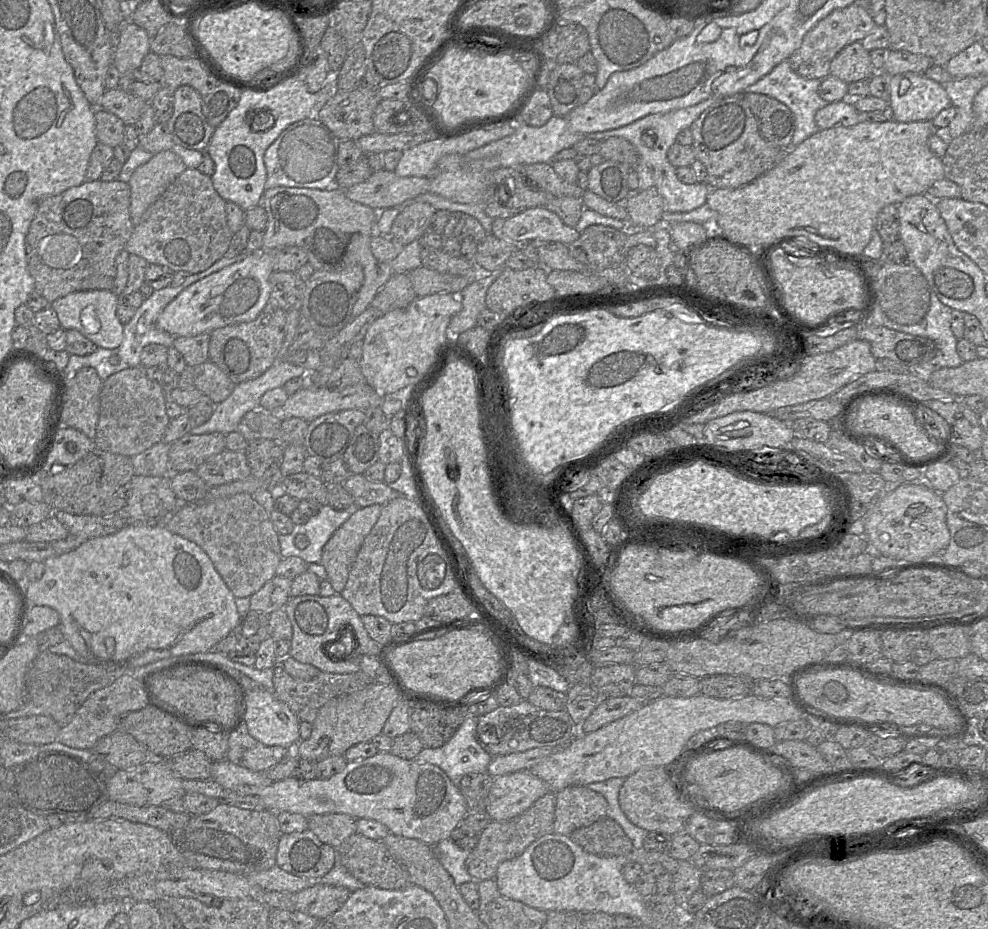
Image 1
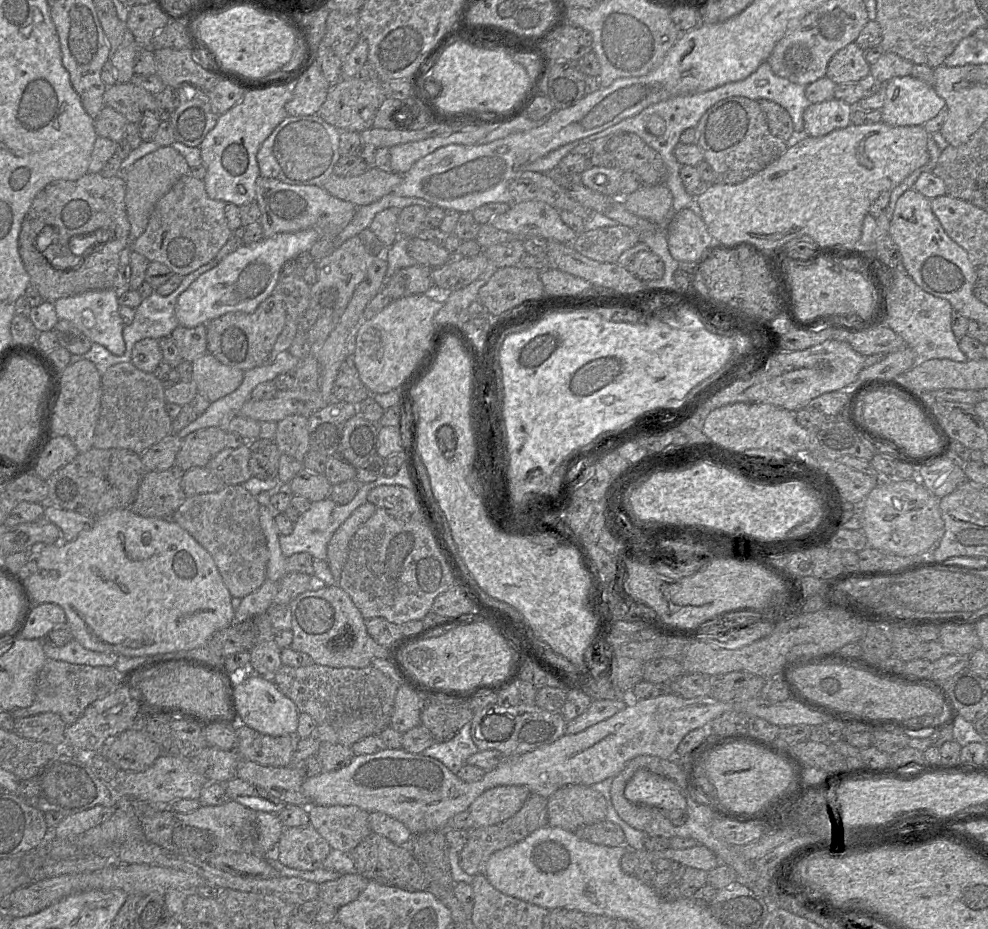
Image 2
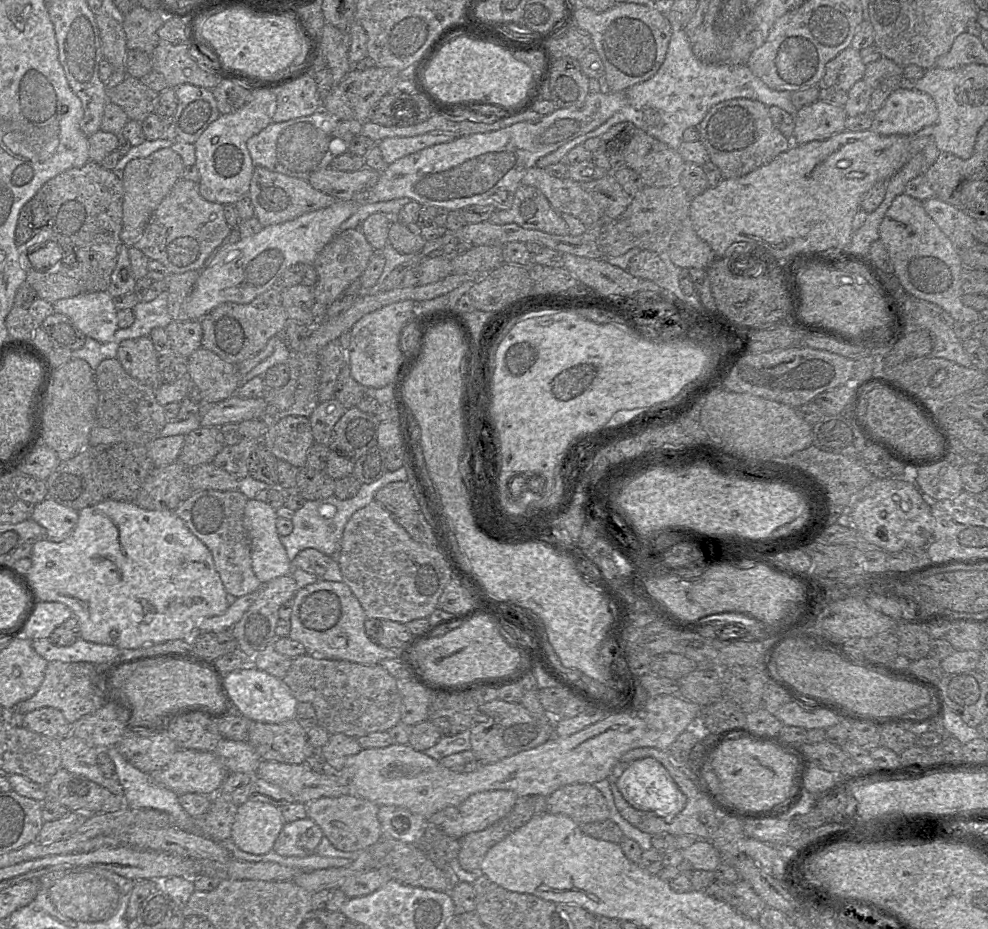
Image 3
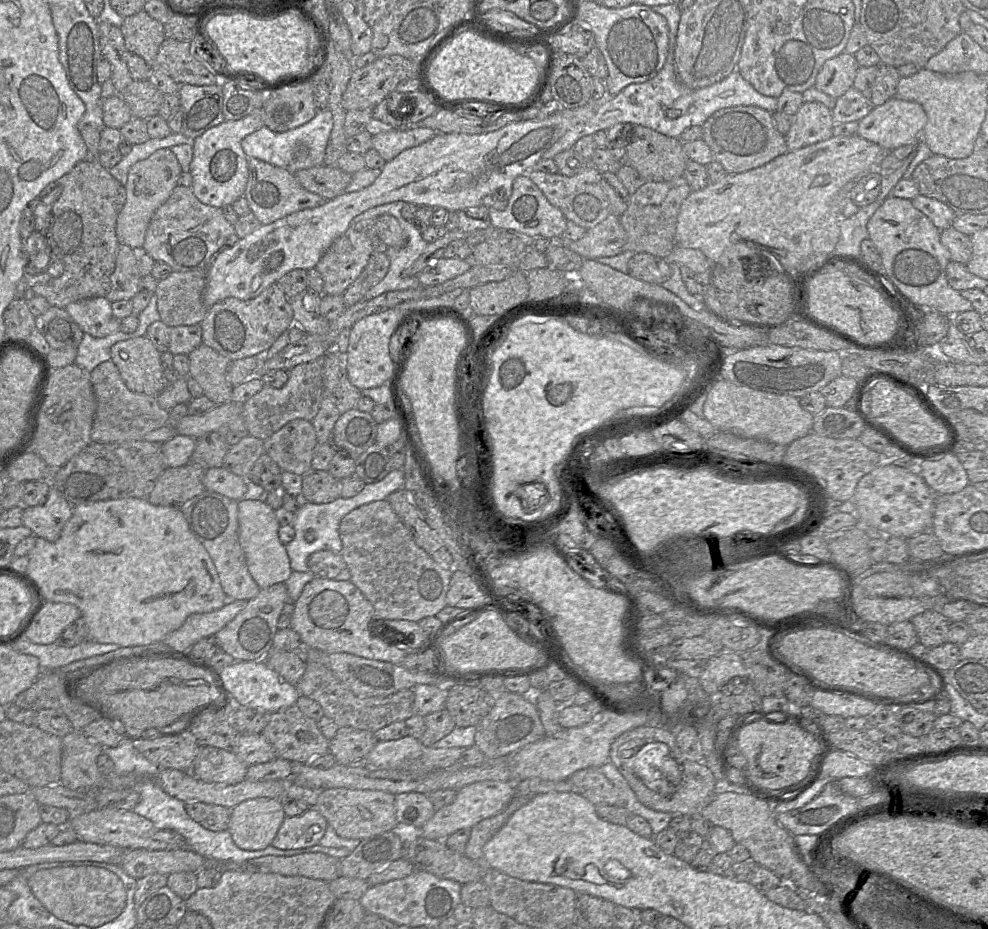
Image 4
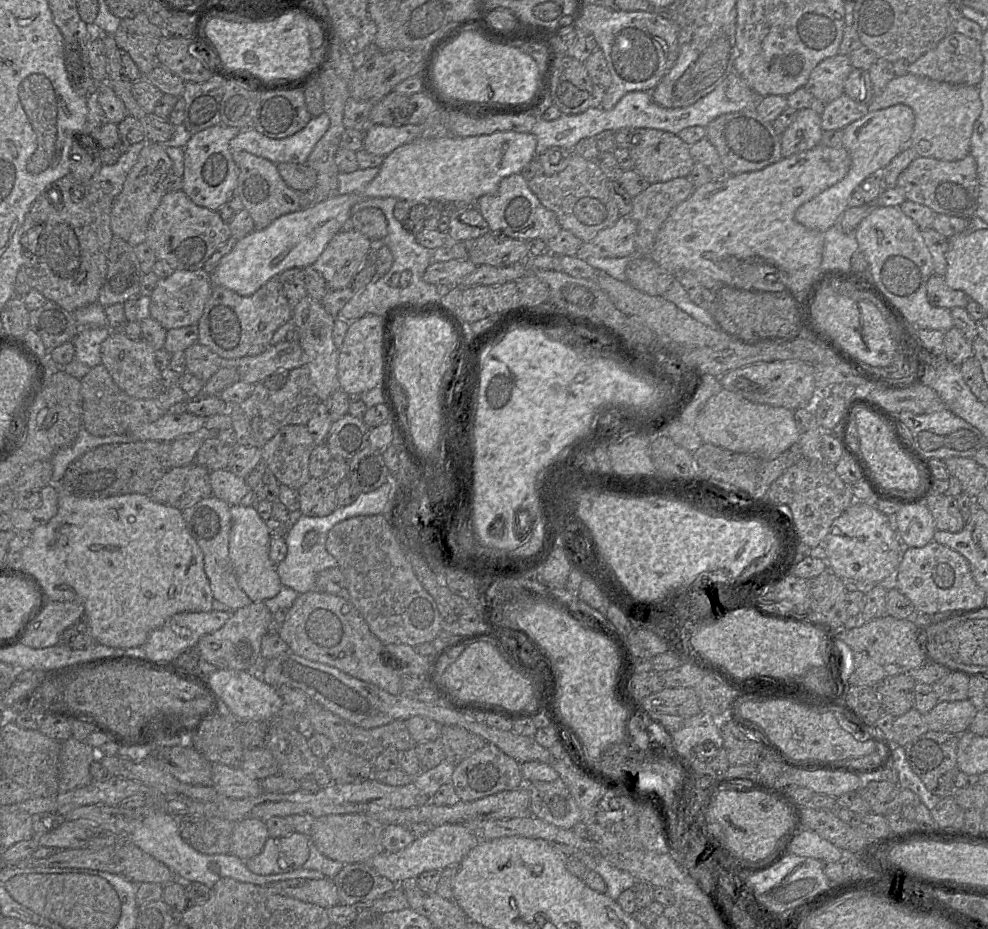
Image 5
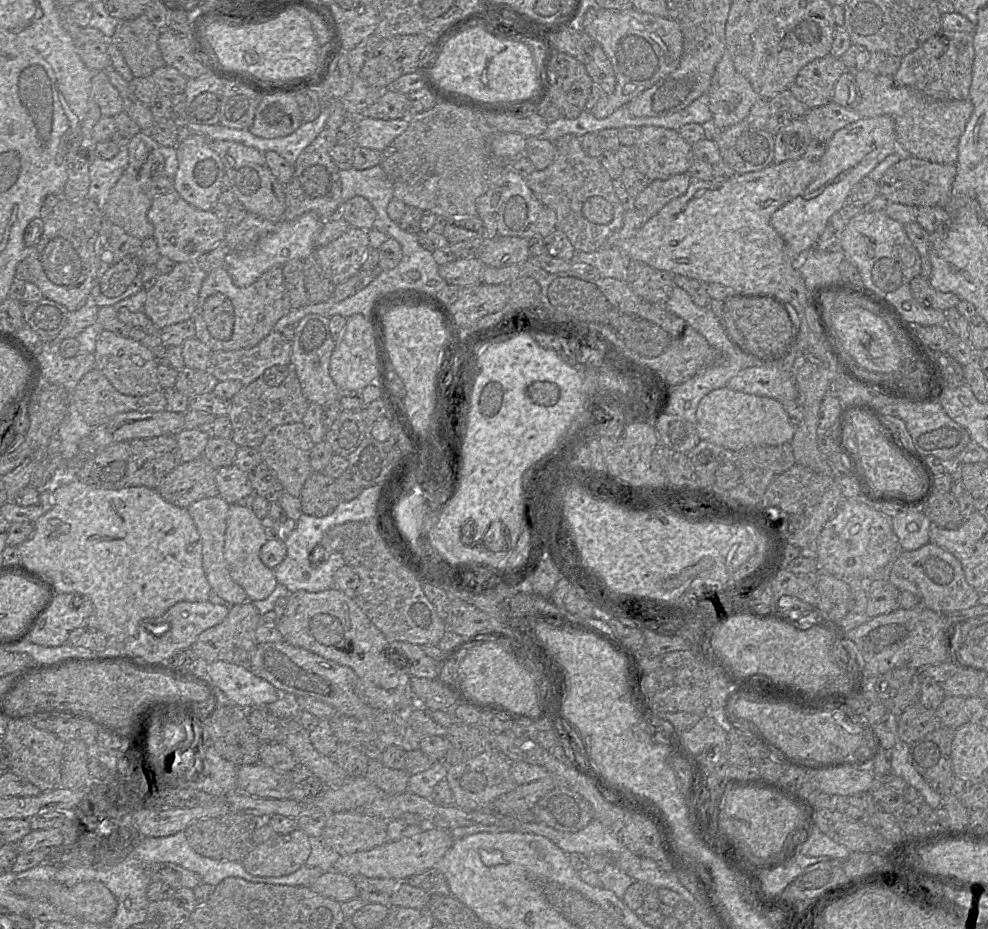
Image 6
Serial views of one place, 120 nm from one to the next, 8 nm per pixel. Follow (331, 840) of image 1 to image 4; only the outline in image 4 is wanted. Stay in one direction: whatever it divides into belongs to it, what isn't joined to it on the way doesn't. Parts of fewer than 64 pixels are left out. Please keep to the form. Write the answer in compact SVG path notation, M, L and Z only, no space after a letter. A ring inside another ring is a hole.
M327 788L318 793L314 807L340 837L361 840L371 835L393 831L399 825L394 797L392 793L379 790Z

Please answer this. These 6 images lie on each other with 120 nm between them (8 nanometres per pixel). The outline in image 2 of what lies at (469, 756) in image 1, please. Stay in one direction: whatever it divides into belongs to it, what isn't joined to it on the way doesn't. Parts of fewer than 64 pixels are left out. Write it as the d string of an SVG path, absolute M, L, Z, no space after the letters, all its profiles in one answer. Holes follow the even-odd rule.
M471 722L466 723L450 740L435 742L421 753L441 761L453 773L457 774L466 764L467 758L478 752L471 737Z

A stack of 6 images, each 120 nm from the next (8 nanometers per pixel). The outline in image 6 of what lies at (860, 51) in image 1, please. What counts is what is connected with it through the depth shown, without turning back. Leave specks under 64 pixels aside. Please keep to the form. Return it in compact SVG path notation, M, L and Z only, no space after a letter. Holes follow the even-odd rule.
M817 58L800 69L789 90L808 109L823 106L832 101L835 83L845 71L841 58Z

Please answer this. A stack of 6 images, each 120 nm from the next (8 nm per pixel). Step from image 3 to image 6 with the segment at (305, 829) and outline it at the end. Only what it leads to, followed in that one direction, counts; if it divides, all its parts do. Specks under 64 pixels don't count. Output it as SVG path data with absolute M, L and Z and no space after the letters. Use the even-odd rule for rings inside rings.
M300 828L289 834L273 835L253 846L241 861L245 870L257 877L281 877L305 865L311 852L308 835Z

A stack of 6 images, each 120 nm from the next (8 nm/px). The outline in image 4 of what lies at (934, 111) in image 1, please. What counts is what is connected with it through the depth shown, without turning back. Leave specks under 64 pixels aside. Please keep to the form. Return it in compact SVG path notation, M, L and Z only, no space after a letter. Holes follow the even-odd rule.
M891 97L859 120L857 135L891 152L921 140L927 120L927 114L919 103Z

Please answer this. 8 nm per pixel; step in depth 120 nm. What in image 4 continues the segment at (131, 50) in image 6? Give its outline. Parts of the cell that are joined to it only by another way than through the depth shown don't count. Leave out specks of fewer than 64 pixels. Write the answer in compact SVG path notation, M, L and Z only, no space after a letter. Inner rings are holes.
M142 10L124 17L120 30L127 51L142 57L150 67L156 67L155 58L166 39L163 21L150 17Z

